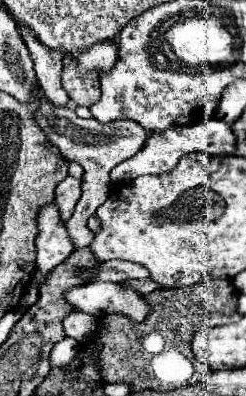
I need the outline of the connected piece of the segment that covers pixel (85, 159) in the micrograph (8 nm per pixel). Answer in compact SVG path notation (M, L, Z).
M45 99L41 101L41 107L37 111L37 121L43 127L45 135L51 139L53 145L59 147L63 157L69 161L77 161L83 165L85 175L81 183L81 199L75 205L75 211L69 221L65 221L69 239L73 241L75 249L83 249L91 243L91 229L87 227L87 219L95 213L99 205L105 203L109 195L109 171L137 155L149 137L153 135L151 129L145 129L133 119L123 119L123 121L109 121L109 123L99 123L95 119L81 119L75 115L73 109L61 109L61 107L51 107Z

